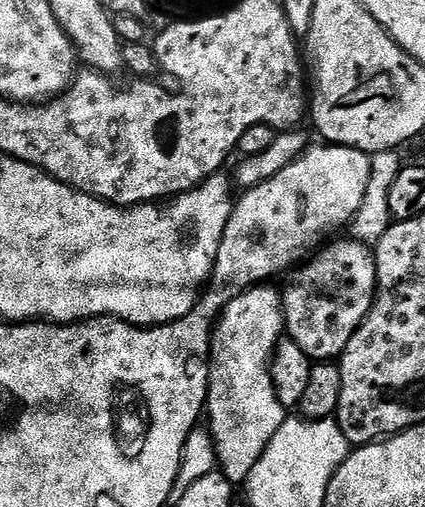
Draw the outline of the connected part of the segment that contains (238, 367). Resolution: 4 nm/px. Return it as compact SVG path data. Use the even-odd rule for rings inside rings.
M258 285L244 291L235 301L227 304L215 323L211 340L211 370L209 372L209 397L207 400L207 430L213 437L217 466L234 485L244 485L251 469L259 465L259 457L271 445L271 437L279 433L279 425L287 417L287 408L275 393L271 364L273 353L285 331L285 310L281 307L281 296L273 285Z

